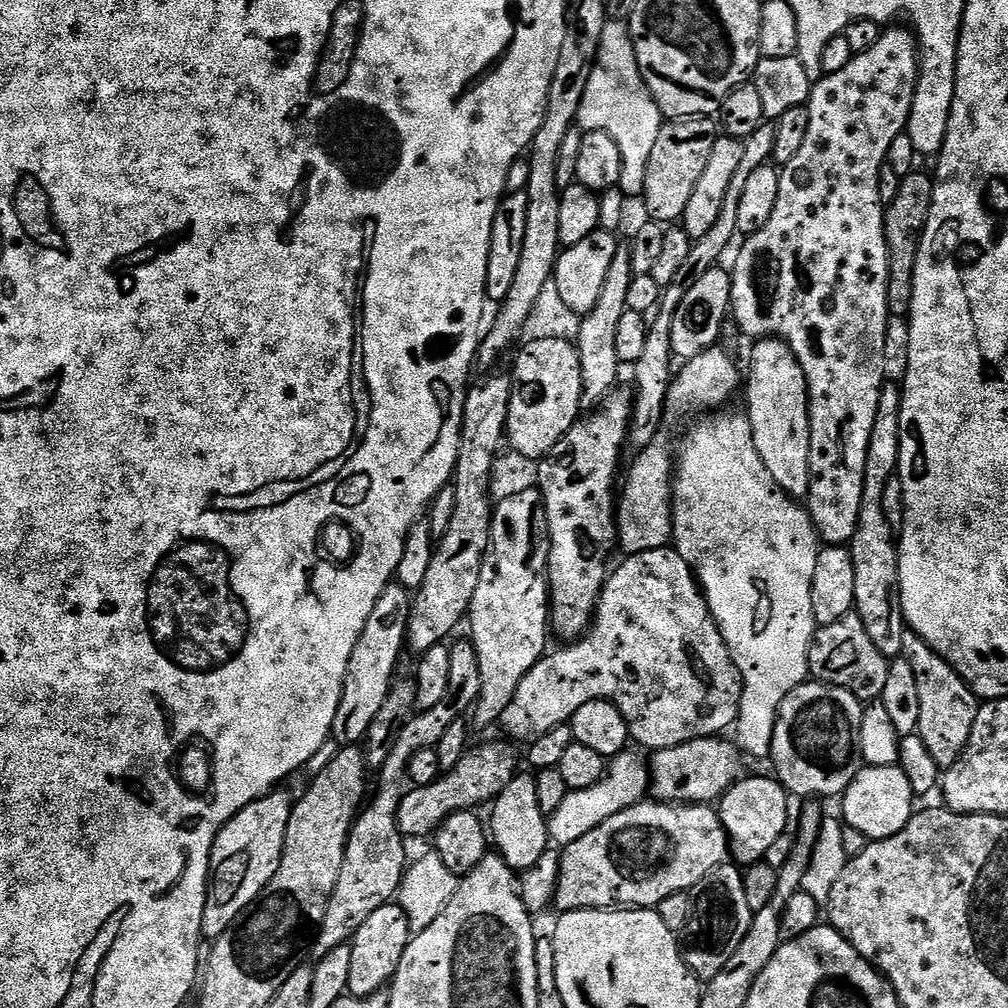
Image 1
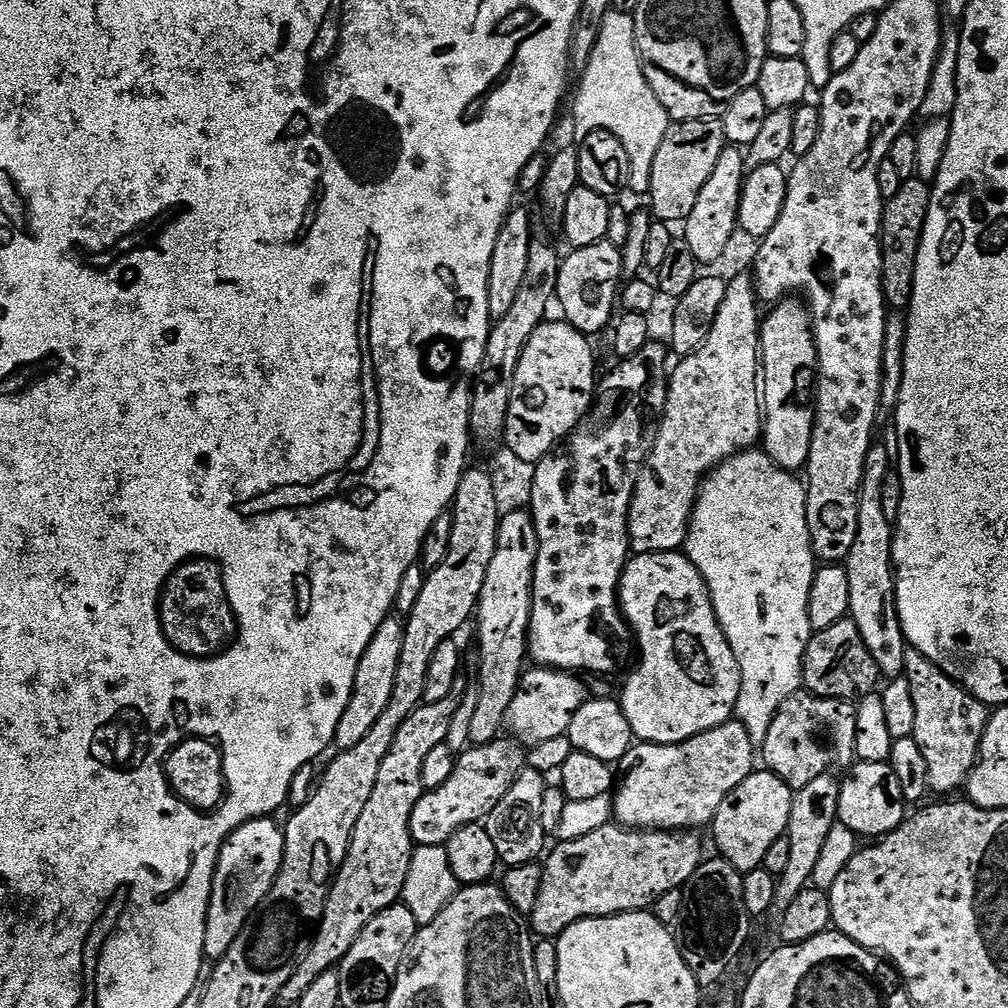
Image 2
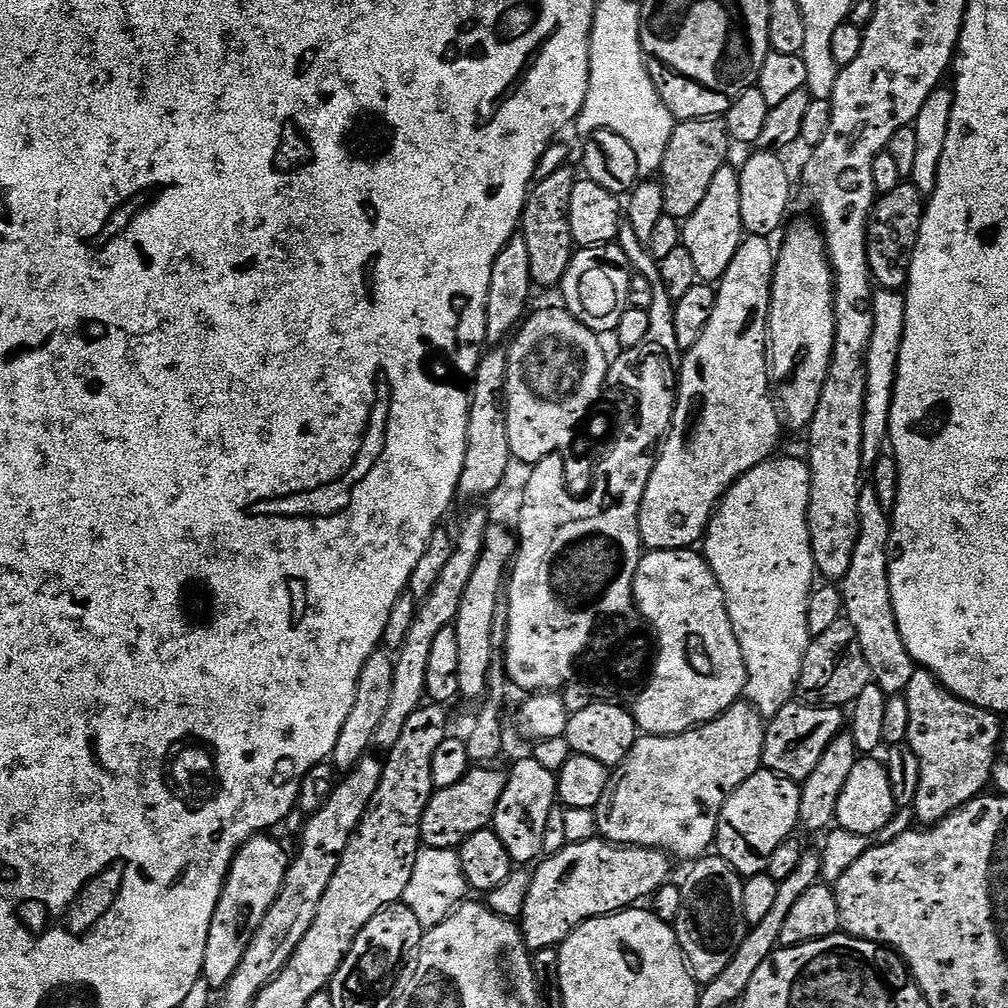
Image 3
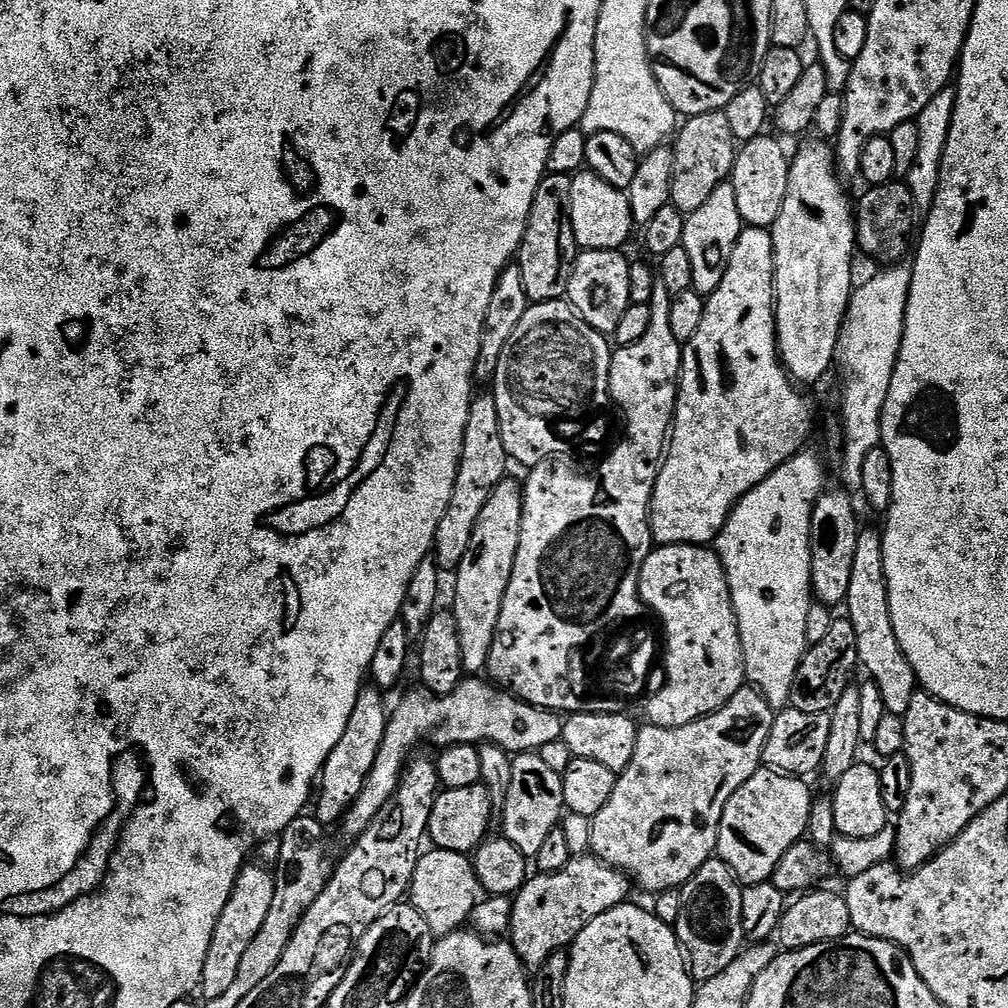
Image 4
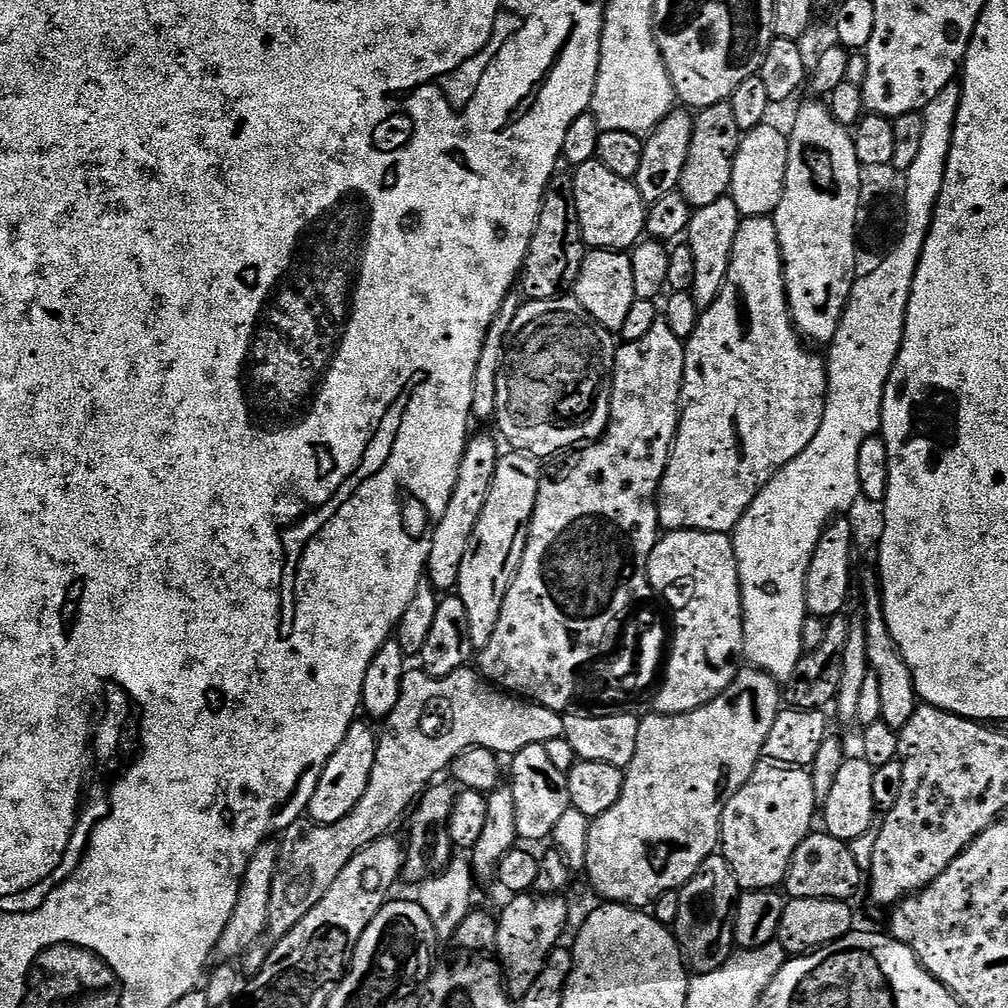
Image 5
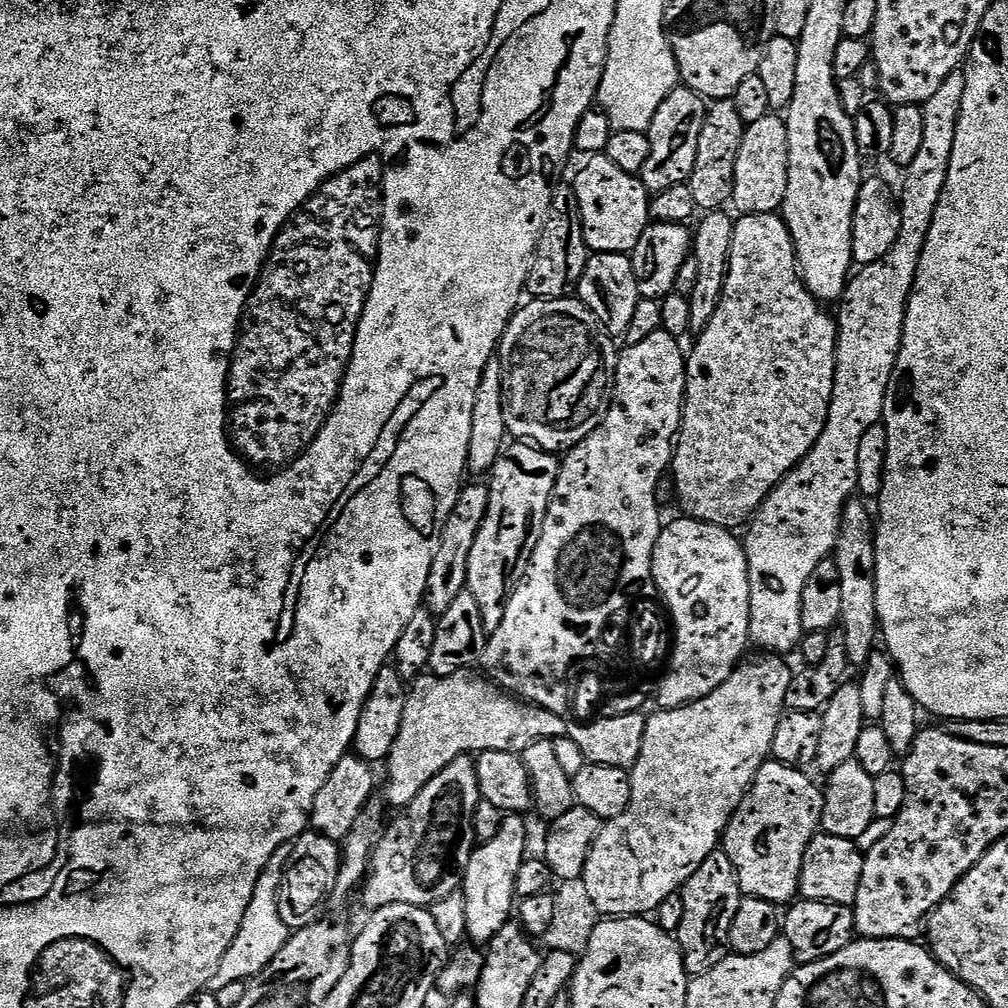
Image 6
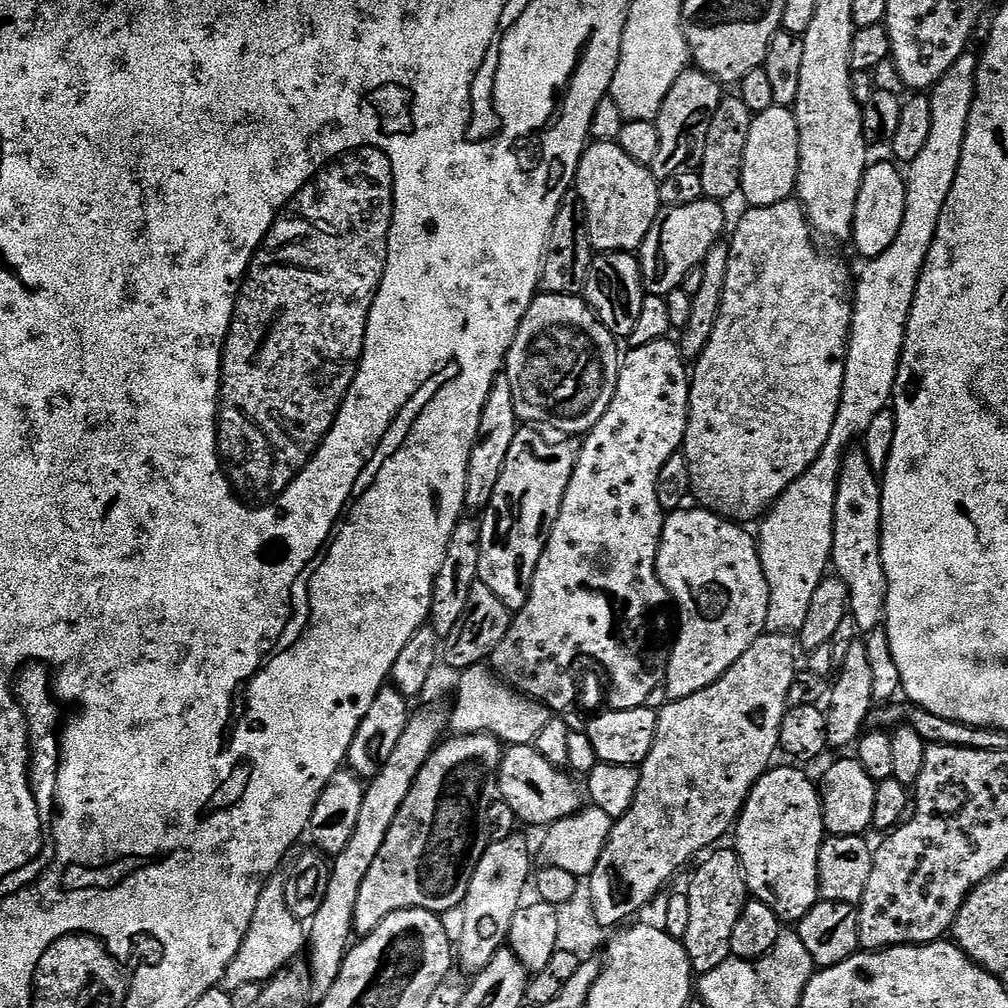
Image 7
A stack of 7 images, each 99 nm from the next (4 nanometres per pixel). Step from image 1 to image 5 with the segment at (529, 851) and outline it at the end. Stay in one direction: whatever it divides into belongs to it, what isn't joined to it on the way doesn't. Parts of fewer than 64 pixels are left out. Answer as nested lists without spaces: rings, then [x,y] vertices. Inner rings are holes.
[[[546,745],[526,746],[513,755],[510,787],[515,802],[515,828],[519,839],[536,842],[555,833],[556,826],[566,810],[571,808],[568,775],[556,768],[548,755]]]

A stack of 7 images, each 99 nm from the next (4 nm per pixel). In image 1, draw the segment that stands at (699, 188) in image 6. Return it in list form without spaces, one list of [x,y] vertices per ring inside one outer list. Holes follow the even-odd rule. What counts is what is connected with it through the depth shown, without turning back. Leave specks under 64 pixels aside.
[[[712,118],[674,120],[661,127],[658,142],[654,142],[654,151],[650,153],[650,162],[646,166],[643,194],[652,222],[672,226],[683,221],[690,194],[694,194],[694,186],[698,186],[698,178],[702,178],[706,162],[710,162],[710,150],[714,150],[717,135],[718,124]]]

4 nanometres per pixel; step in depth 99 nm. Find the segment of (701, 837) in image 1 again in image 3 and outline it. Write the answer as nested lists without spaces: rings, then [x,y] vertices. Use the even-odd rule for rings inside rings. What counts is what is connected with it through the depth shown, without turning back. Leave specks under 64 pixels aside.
[[[600,838],[583,840],[577,844],[567,843],[560,853],[543,857],[532,872],[530,894],[526,894],[526,906],[518,921],[520,932],[524,936],[524,945],[529,950],[556,948],[564,943],[566,937],[579,924],[595,920],[598,916],[611,916],[614,912],[623,912],[625,908],[647,901],[655,896],[663,884],[669,883],[671,863],[673,864],[673,861],[668,853],[660,852],[657,848],[633,848],[609,844]]]

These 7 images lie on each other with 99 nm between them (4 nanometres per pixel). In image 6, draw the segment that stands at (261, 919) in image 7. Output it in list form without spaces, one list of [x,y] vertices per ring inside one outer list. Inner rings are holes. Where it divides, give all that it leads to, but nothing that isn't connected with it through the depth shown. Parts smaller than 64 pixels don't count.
[[[291,843],[278,846],[268,865],[262,870],[262,878],[258,878],[258,886],[254,886],[254,898],[250,898],[250,906],[246,906],[242,926],[234,937],[234,942],[230,942],[230,950],[226,950],[222,962],[218,962],[214,978],[210,978],[208,988],[211,991],[218,993],[226,986],[230,986],[230,982],[248,982],[267,973],[270,962],[278,958],[278,950],[286,946],[290,929],[286,926],[286,922],[282,922],[282,914],[278,914],[278,894],[290,853],[292,853]]]

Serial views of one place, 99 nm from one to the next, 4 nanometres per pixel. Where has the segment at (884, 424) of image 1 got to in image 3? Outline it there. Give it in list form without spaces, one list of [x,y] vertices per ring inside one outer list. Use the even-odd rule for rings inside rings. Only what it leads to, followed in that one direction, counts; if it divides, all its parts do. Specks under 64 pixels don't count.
[[[872,486],[860,489],[858,498],[858,538],[854,542],[854,558],[850,558],[850,570],[846,570],[842,581],[844,593],[844,616],[854,626],[866,666],[870,666],[871,683],[883,690],[886,697],[898,696],[910,686],[910,678],[918,670],[902,642],[898,622],[892,605],[890,582],[888,581],[888,543],[892,522],[890,516],[882,512],[878,494]]]

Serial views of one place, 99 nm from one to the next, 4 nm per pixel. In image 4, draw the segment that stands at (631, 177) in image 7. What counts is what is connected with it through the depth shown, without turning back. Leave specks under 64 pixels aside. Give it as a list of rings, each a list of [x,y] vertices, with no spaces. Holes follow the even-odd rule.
[[[581,170],[572,176],[570,186],[570,218],[574,222],[577,249],[590,252],[614,252],[623,249],[632,236],[634,221],[625,189],[602,182],[591,170]]]

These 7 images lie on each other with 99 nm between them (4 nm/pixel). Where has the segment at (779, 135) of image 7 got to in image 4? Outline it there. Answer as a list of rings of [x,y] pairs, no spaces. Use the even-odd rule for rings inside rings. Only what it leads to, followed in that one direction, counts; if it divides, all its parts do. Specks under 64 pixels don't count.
[[[761,134],[747,141],[736,153],[736,165],[732,167],[730,182],[734,186],[734,195],[738,198],[738,214],[749,228],[771,229],[772,223],[778,218],[782,210],[782,202],[786,198],[788,185],[789,153],[784,153],[784,148],[775,140],[775,135]]]

